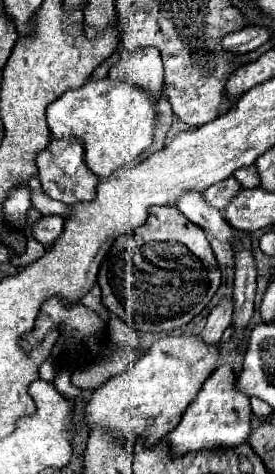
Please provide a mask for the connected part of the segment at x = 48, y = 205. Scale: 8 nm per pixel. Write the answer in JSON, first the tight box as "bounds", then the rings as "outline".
{"bounds":[31,193,71,217],"outline":[[[31,193],[31,201],[33,205],[41,211],[41,215],[61,215],[61,217],[69,217],[71,215],[71,207],[55,201],[51,197],[47,197],[45,193]]]}

